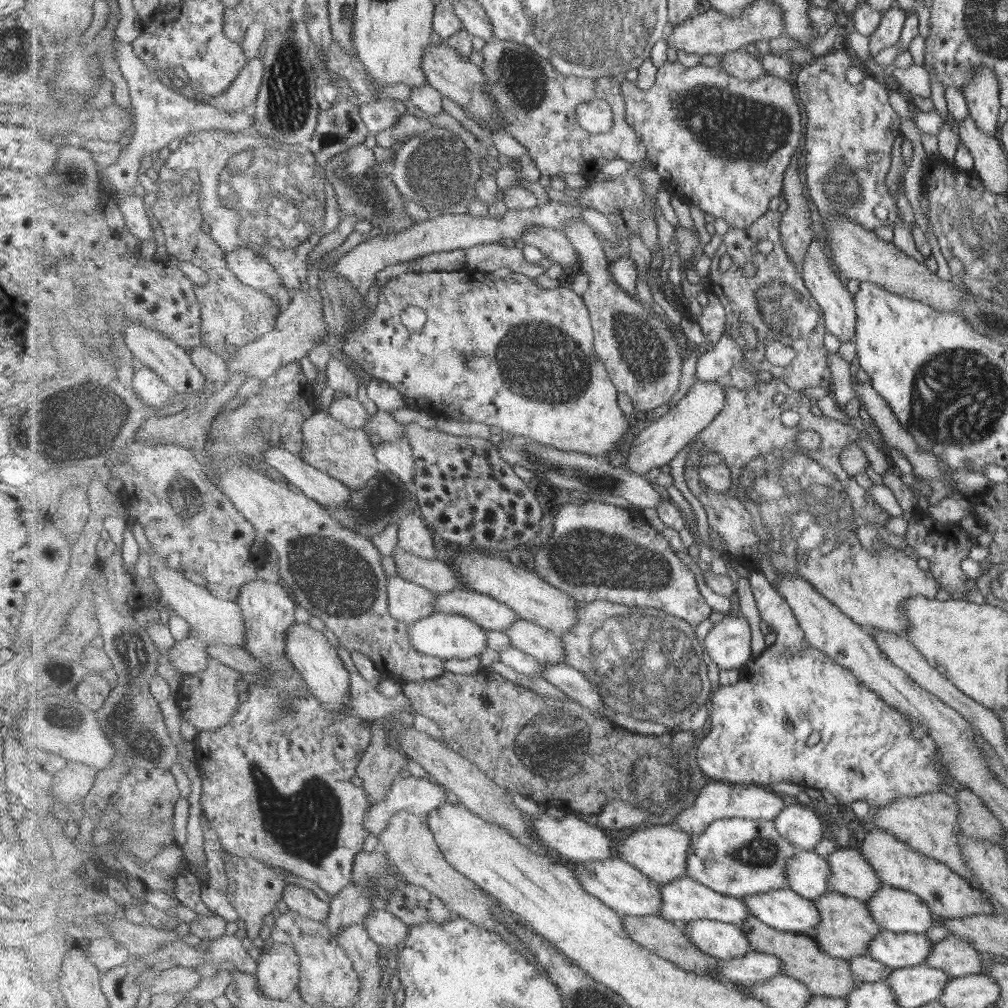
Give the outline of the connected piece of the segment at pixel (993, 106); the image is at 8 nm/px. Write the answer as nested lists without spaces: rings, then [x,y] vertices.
[[[989,68],[973,69],[975,74],[971,76],[971,82],[963,86],[961,94],[973,124],[977,124],[981,133],[993,137],[997,126],[1000,85]]]

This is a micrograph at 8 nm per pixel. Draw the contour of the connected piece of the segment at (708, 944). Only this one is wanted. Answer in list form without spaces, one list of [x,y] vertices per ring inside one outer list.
[[[695,919],[682,925],[689,940],[705,954],[729,960],[753,951],[741,925],[709,919]]]

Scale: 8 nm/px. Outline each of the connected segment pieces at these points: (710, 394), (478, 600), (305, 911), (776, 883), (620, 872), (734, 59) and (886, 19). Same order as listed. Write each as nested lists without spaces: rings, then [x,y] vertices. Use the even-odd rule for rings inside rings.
[[[699,380],[695,382],[675,407],[658,420],[650,423],[648,428],[643,429],[635,437],[627,456],[625,456],[625,468],[633,474],[643,475],[655,467],[669,464],[685,446],[691,444],[691,440],[697,434],[710,427],[726,404],[725,380],[714,382],[701,382]]]
[[[459,586],[447,593],[439,593],[435,602],[438,613],[465,616],[489,631],[506,633],[521,618],[499,599]]]
[[[294,883],[288,884],[285,893],[283,893],[283,901],[289,911],[315,921],[326,922],[330,915],[330,904],[323,902],[311,890],[307,890],[303,886],[297,886]]]
[[[718,820],[698,835],[687,855],[687,876],[726,896],[745,899],[751,894],[789,888],[787,861],[799,849],[779,832],[773,820]]]
[[[619,858],[604,861],[591,860],[572,865],[572,869],[579,880],[579,884],[593,894],[601,903],[608,905],[622,915],[659,915],[661,914],[662,897],[661,886],[651,880],[647,874],[635,868],[633,864]]]
[[[744,49],[721,55],[720,64],[727,69],[731,76],[738,77],[741,80],[749,80],[749,82],[760,80],[768,74],[767,70],[763,68],[761,60]]]
[[[895,5],[880,15],[879,24],[869,37],[869,51],[872,56],[883,50],[883,48],[898,42],[906,17],[907,12]]]

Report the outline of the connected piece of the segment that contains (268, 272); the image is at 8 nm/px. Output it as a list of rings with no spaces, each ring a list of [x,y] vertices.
[[[247,245],[227,252],[225,259],[237,278],[249,287],[269,288],[284,282],[282,275],[268,259],[253,252],[253,249]]]

